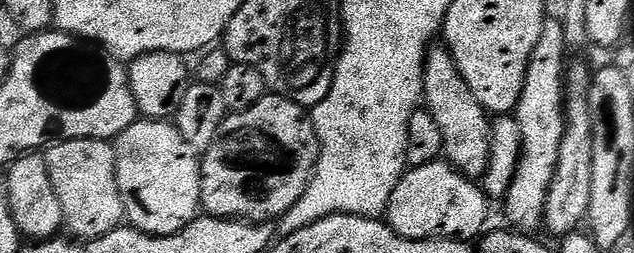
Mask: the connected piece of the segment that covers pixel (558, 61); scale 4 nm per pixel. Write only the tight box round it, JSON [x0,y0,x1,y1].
[504,19,568,231]

